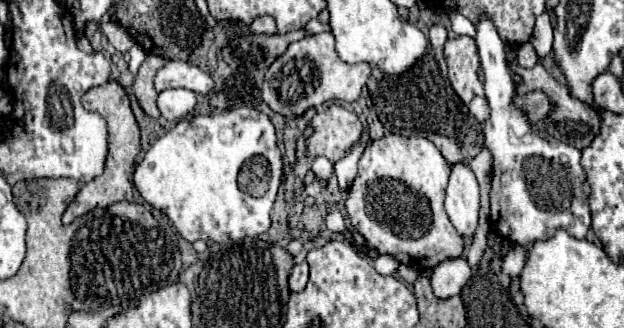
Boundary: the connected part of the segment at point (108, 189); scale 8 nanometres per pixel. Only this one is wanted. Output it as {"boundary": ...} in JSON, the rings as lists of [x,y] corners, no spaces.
{"boundary":[[[108,80],[108,84],[90,88],[84,94],[82,104],[86,110],[100,112],[106,118],[108,132],[110,132],[110,150],[108,150],[104,174],[100,174],[98,178],[94,178],[92,182],[88,182],[80,188],[80,192],[68,204],[68,208],[62,216],[64,224],[70,224],[74,218],[78,218],[94,208],[106,208],[114,202],[122,202],[122,200],[132,202],[134,200],[134,186],[130,180],[130,172],[134,172],[134,160],[140,152],[140,130],[138,130],[138,124],[136,124],[136,118],[134,118],[134,112],[130,108],[130,100],[128,100],[124,88],[116,80]]]}

